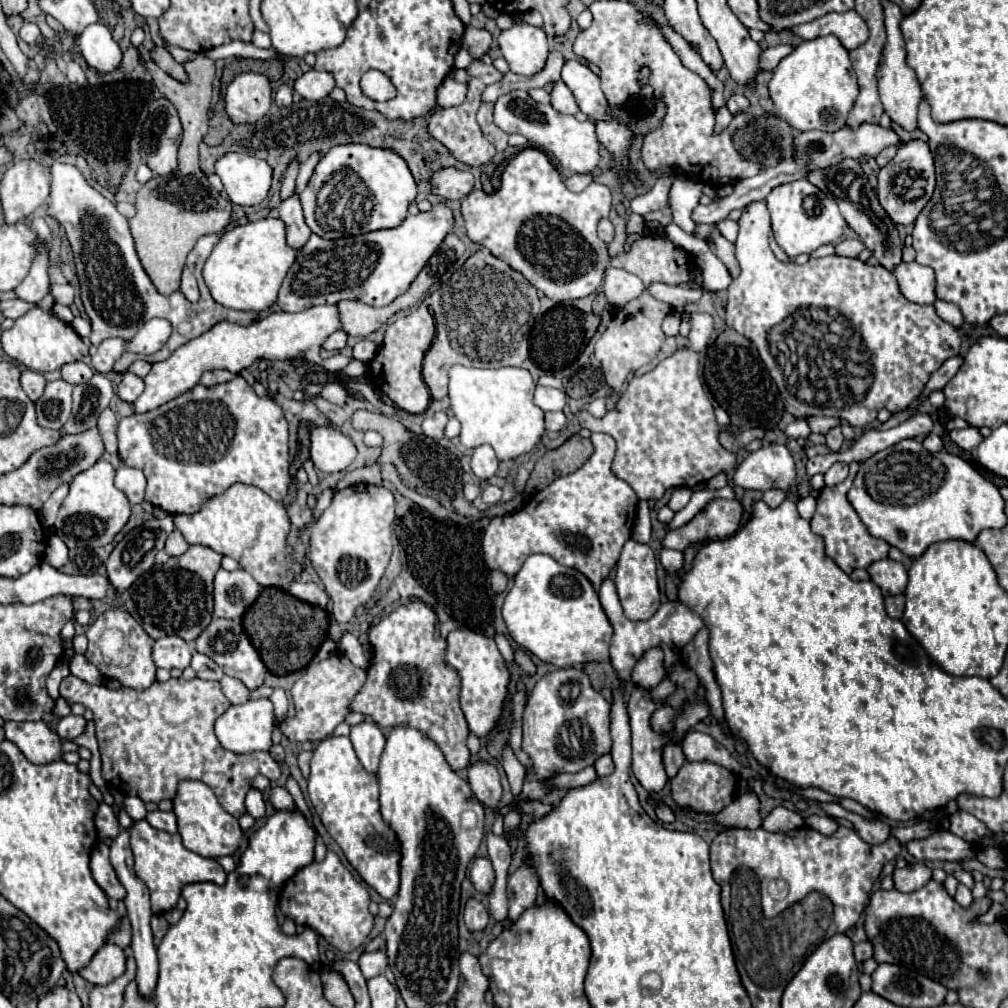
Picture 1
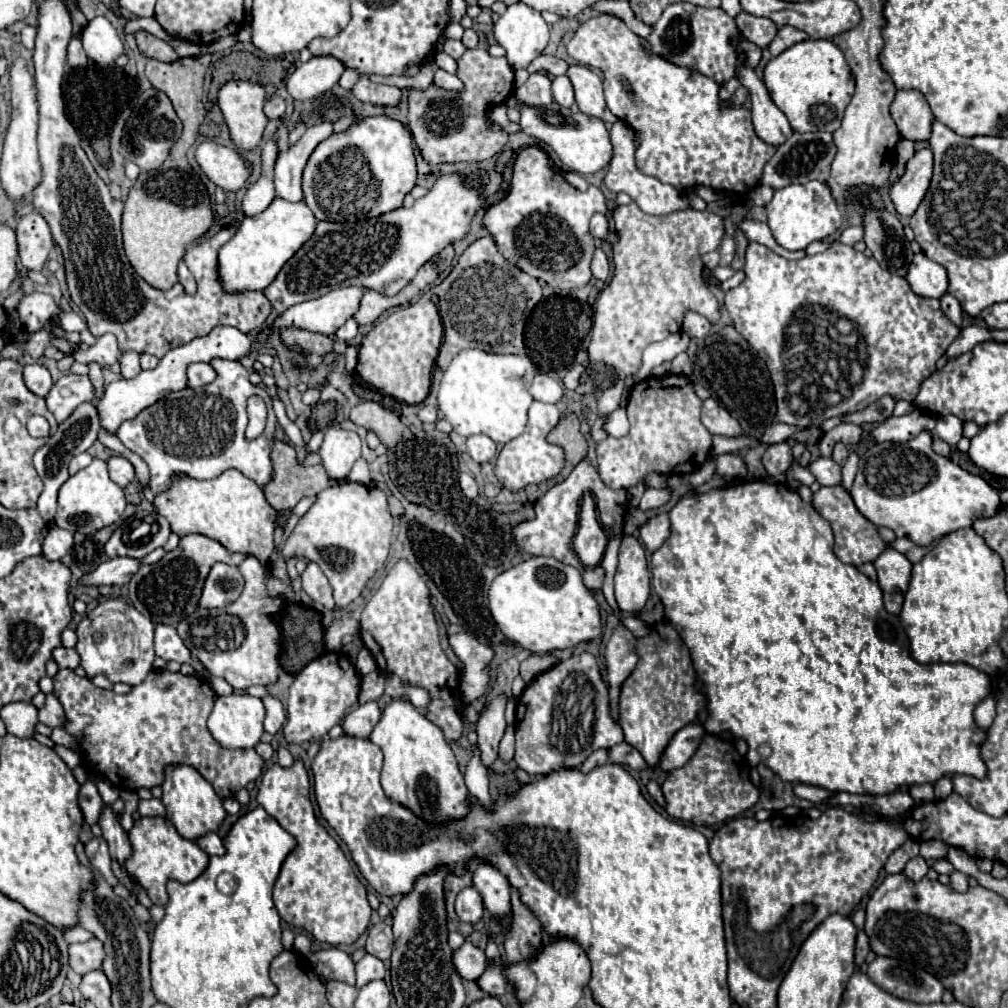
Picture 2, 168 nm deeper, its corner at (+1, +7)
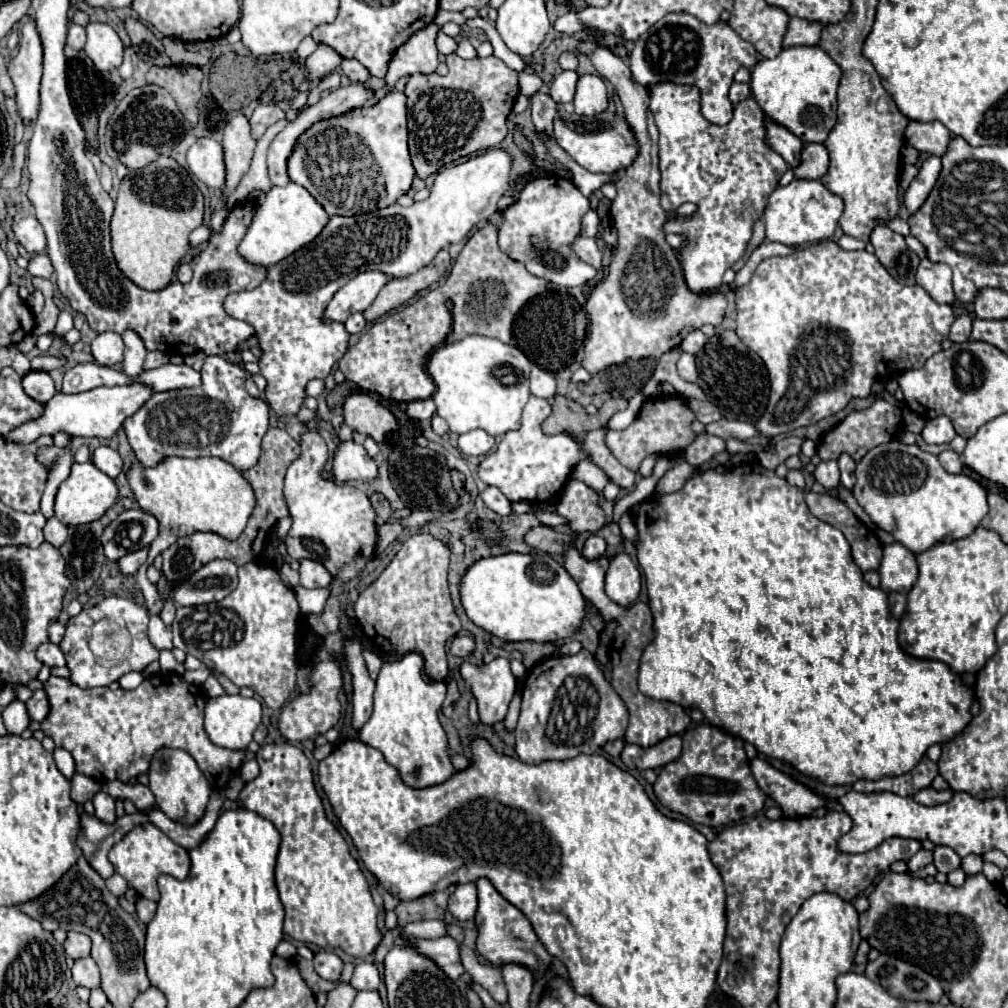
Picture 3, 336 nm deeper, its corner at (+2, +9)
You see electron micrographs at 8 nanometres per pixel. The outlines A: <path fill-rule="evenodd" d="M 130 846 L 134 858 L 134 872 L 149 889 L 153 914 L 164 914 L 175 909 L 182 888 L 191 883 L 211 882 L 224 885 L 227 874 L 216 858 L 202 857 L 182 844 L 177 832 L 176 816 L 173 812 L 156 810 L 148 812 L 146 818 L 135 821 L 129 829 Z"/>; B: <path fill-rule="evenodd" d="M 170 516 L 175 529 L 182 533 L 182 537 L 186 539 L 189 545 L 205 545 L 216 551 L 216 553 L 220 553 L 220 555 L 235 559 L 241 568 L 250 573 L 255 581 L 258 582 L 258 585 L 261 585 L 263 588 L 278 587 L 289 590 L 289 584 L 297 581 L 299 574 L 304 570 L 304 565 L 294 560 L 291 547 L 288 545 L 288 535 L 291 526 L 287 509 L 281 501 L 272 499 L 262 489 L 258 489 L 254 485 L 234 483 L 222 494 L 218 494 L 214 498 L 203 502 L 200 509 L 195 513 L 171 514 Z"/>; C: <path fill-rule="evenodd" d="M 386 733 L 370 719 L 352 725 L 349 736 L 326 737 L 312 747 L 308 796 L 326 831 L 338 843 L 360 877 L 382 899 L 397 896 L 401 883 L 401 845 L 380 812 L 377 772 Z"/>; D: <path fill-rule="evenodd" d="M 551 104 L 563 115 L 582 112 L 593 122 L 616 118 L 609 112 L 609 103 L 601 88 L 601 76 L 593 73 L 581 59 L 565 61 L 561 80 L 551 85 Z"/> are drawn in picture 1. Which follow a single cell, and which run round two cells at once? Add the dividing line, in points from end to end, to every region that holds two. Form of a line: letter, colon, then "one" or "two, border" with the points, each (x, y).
A: two, border (145, 818), (155, 828), (171, 833), (177, 832)
B: one
C: two, border (349, 736), (348, 738), (359, 762), (371, 773), (376, 774)
D: two, border (561, 79), (575, 98), (579, 111)

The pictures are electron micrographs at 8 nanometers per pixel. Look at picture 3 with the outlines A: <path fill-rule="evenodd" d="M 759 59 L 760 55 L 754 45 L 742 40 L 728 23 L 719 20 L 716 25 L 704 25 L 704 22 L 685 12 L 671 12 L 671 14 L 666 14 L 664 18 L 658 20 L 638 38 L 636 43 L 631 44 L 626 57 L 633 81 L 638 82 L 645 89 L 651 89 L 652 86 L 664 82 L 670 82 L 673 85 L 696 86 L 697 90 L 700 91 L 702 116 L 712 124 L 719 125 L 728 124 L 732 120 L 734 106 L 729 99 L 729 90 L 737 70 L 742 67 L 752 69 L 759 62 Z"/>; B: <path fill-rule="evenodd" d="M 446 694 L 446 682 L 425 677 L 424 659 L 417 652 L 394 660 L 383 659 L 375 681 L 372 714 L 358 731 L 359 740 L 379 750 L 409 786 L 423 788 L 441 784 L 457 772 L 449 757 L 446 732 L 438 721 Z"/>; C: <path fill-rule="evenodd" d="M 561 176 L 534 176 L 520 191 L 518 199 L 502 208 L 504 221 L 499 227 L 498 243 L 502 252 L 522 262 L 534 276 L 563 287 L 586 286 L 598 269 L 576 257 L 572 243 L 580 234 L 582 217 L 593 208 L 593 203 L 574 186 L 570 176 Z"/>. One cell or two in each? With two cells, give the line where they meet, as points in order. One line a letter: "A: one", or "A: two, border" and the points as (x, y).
A: one
B: one
C: one

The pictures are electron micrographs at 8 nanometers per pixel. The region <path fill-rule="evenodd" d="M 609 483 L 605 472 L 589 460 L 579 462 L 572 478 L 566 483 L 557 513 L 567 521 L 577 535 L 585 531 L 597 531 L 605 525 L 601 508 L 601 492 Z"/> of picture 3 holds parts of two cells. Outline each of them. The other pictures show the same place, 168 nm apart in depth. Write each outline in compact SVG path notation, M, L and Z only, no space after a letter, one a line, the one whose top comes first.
M589 459L579 462L578 467L573 471L572 478L584 482L586 486L597 493L601 493L604 486L609 483L609 478L605 477L605 472L593 465Z
M571 478L564 487L557 513L568 520L567 525L575 535L597 531L605 525L601 500L600 493L591 490L584 482Z

